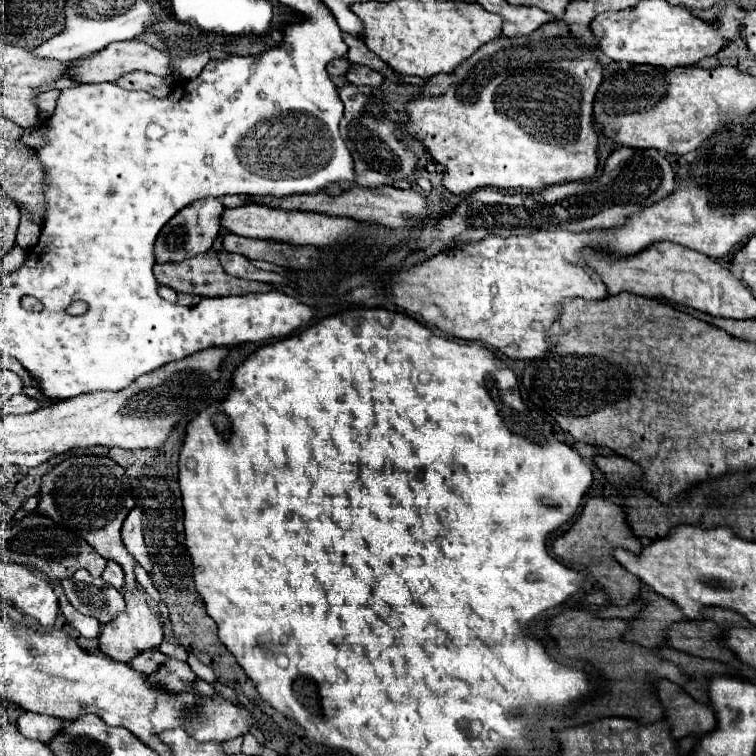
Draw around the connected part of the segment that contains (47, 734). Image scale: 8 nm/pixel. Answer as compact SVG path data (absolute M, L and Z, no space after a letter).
M23 712L17 720L17 726L21 734L25 734L25 738L49 744L55 738L55 734L63 728L63 720L35 712Z

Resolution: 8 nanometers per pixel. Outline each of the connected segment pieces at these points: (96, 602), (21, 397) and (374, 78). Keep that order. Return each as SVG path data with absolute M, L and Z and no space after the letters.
M79 570L73 578L67 578L61 584L69 602L81 614L99 620L101 626L125 610L123 594L103 578L93 578L87 570Z
M15 394L3 404L1 414L29 414L29 412L35 412L37 408L39 408L37 400L25 396L25 394Z
M351 64L345 78L355 86L371 86L371 88L377 88L383 82L383 76L379 72L371 70L371 68L363 66L363 64Z

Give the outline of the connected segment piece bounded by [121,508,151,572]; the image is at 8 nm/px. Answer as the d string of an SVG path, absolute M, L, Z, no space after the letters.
M133 508L121 528L121 540L125 548L133 554L133 558L147 570L151 572L151 560L147 554L147 546L143 542L143 530L141 530L141 510Z

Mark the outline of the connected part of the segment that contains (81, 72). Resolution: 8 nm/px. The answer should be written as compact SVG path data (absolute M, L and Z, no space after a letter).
M127 40L127 42L113 42L113 44L105 46L103 50L91 54L91 56L73 60L69 64L67 72L77 82L117 82L123 74L129 74L129 72L135 72L135 70L143 70L143 72L151 72L151 74L167 78L167 76L175 76L169 70L169 62L171 62L169 54L163 54L163 52L155 50L153 46L147 46L143 42Z

